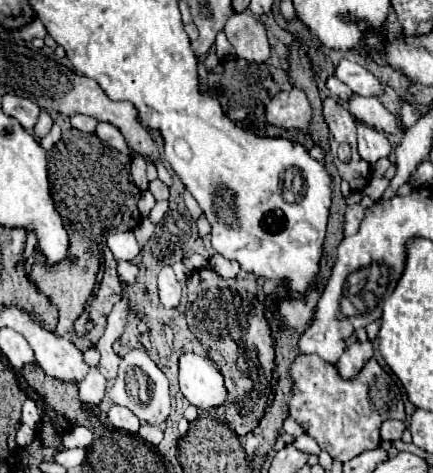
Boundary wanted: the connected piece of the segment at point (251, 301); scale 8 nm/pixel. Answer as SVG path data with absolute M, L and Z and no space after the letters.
M199 269L191 273L191 277L187 279L187 289L189 289L189 303L187 303L189 327L201 341L209 357L221 369L225 377L225 387L229 391L229 399L225 401L225 405L217 409L217 417L225 421L227 427L231 427L237 435L247 435L259 425L265 413L271 395L271 379L275 371L275 339L271 337L271 327L267 319L267 295L259 283L259 277L243 269L233 279L223 279L213 269Z

